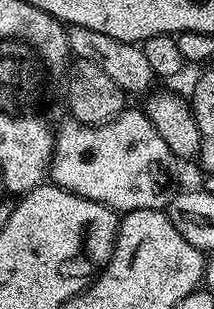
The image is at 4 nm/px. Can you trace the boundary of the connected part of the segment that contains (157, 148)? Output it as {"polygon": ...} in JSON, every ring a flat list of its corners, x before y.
{"polygon":[[125,109,108,123,93,125,80,123,71,117,65,118,60,128,55,128,50,162,50,179,57,187,66,189,75,195,86,197,90,201,105,203,117,213,127,213,138,209,164,211,172,196,177,194,176,165,178,158,169,145,162,141,154,125,145,112]]}

